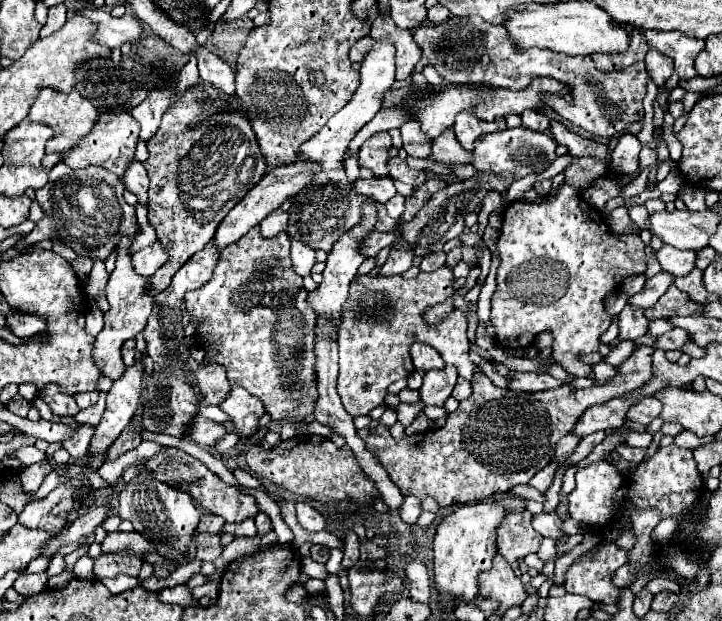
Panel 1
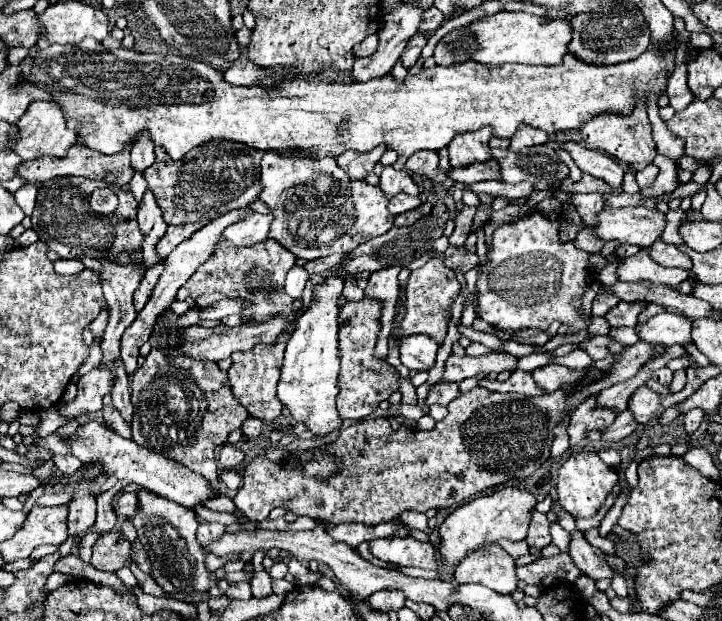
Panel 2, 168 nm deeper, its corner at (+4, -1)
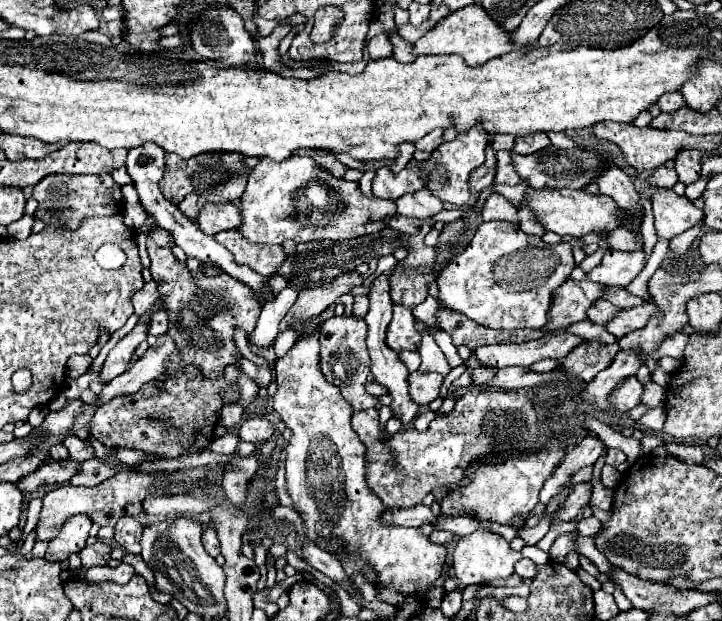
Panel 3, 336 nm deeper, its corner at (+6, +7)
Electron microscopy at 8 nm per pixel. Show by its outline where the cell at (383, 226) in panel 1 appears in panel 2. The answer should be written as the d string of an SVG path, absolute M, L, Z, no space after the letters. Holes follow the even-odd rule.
M268 151L262 157L260 183L262 193L258 199L264 201L274 215L268 239L278 241L282 247L306 261L314 261L332 253L348 253L360 243L388 233L394 225L394 215L388 211L388 199L382 197L382 189L378 185L348 185L350 179L346 171L336 165L336 157L332 155L324 159L308 159L298 153L278 155L276 151Z

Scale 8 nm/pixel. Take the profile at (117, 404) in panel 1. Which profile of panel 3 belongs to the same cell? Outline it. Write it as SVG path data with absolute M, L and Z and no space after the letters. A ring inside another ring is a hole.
M74 515L66 519L58 535L48 541L48 551L44 557L48 557L48 561L68 559L70 553L80 551L86 545L90 527L92 527L92 521L88 515Z

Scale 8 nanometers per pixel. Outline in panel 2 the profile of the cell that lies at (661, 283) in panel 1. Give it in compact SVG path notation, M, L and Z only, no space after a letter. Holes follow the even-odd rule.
M620 301L616 307L612 307L608 313L606 313L606 321L610 327L634 327L638 321L638 313L646 307L644 301L638 301L638 303L626 303L626 301Z

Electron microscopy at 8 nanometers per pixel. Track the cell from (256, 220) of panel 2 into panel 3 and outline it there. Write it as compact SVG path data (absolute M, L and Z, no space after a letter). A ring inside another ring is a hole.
M208 203L204 211L198 217L198 227L206 235L216 235L218 231L226 229L238 229L242 223L242 211L236 205L226 205L226 207L216 207L214 203Z

